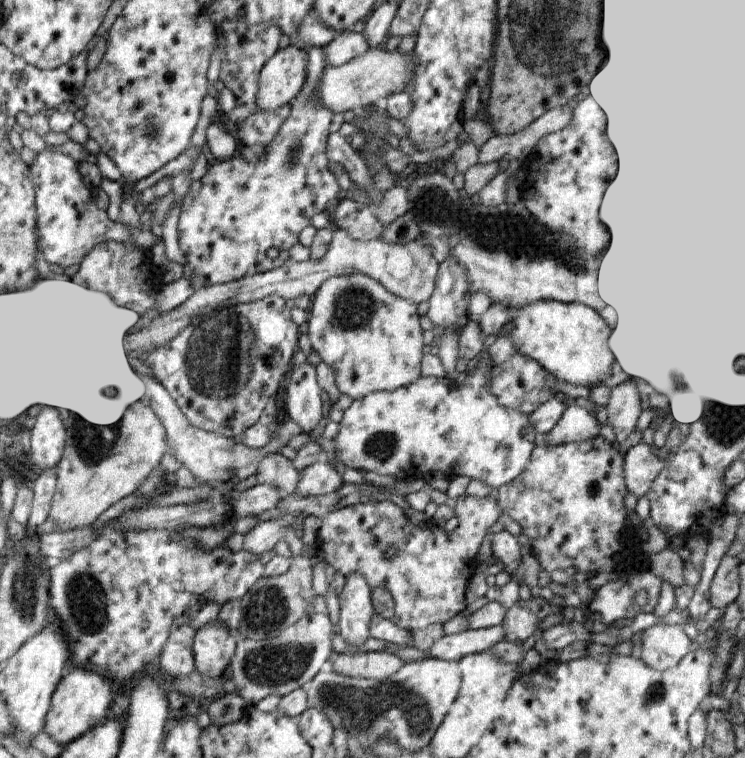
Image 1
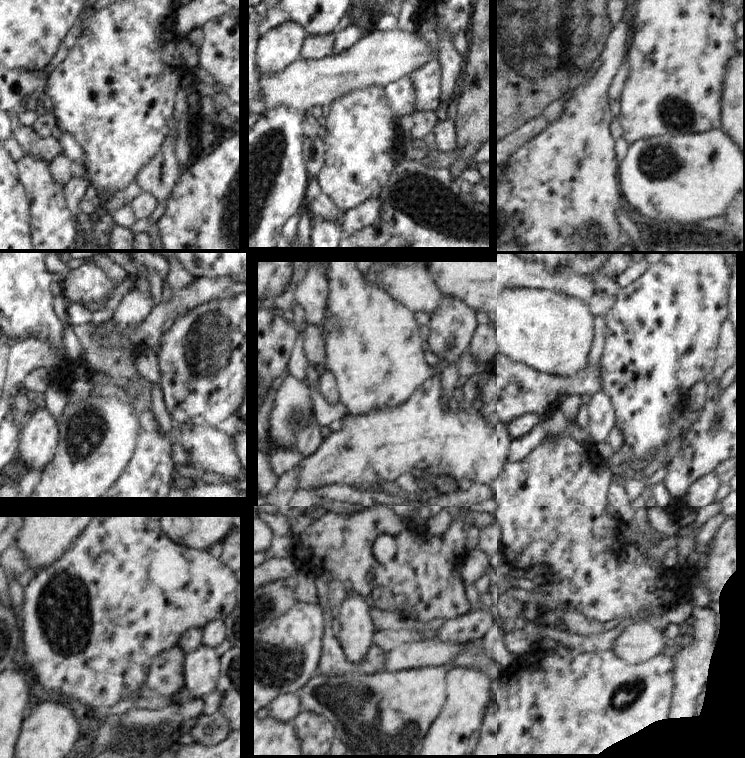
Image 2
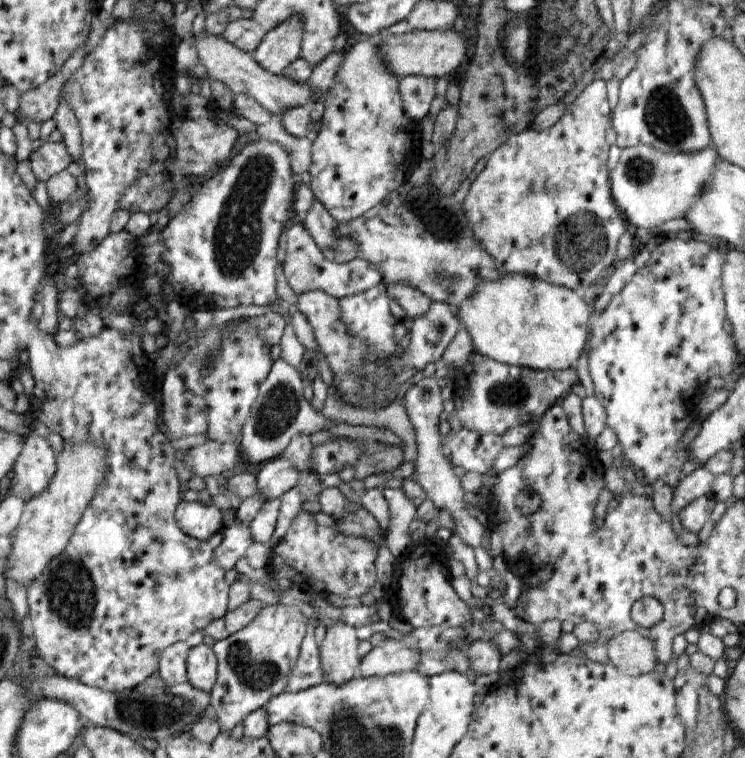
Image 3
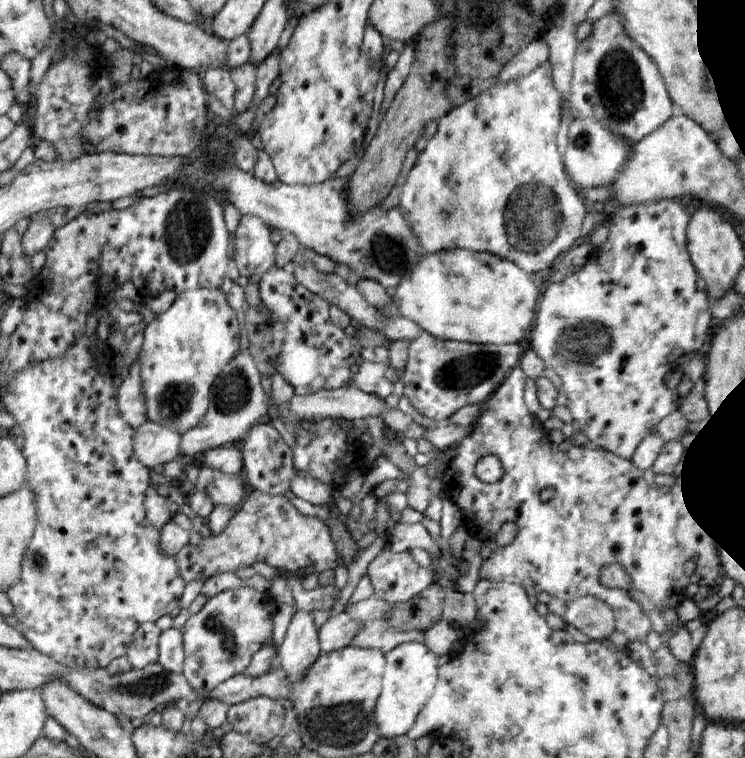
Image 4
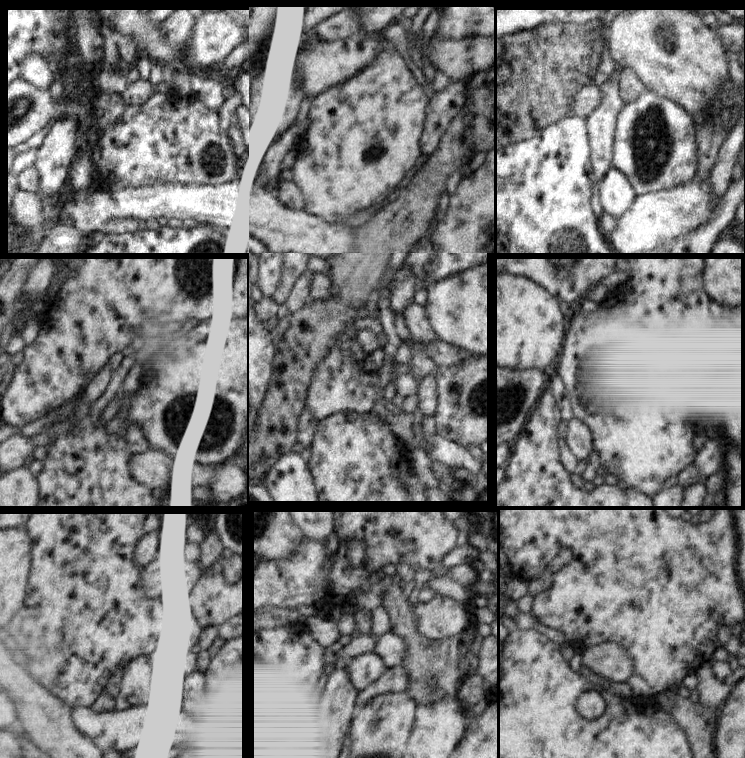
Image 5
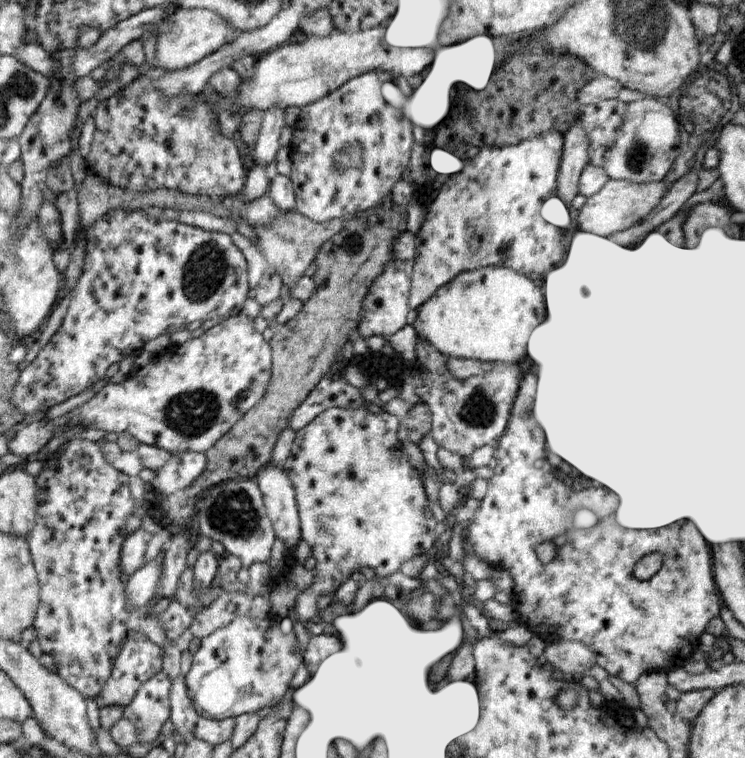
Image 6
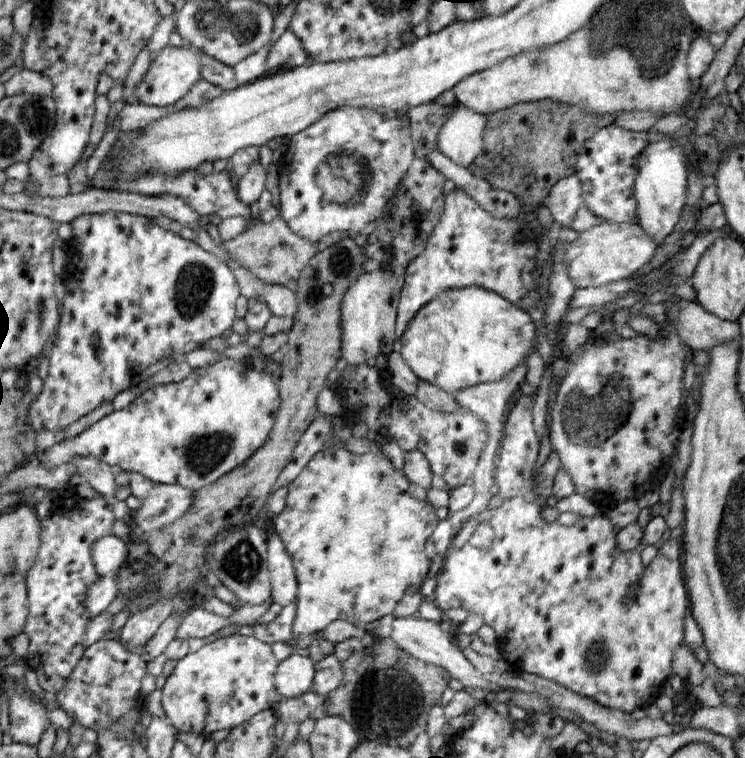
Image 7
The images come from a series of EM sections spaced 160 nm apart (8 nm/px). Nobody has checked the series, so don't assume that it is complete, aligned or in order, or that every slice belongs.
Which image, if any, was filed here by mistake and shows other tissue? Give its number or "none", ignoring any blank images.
none

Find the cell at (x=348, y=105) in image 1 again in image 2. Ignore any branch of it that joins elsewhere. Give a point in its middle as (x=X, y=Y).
(x=380, y=58)

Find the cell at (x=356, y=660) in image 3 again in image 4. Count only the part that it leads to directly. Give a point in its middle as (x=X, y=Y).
(x=301, y=648)

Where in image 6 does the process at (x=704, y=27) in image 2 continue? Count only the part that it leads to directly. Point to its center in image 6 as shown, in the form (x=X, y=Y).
(x=647, y=145)

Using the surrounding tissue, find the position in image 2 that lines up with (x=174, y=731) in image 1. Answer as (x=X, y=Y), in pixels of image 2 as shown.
(x=163, y=745)

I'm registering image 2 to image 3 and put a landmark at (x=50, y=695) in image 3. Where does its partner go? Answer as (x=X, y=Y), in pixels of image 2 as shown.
(x=32, y=713)

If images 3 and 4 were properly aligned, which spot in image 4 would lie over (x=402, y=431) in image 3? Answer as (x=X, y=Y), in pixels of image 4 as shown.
(x=365, y=408)

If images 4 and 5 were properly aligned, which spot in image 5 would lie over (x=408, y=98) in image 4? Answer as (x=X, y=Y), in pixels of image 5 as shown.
(x=458, y=137)

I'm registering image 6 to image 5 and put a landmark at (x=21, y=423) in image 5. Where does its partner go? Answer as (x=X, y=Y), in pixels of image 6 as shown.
(x=25, y=419)

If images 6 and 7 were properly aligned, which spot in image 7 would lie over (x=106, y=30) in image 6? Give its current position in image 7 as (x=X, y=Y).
(x=122, y=61)

